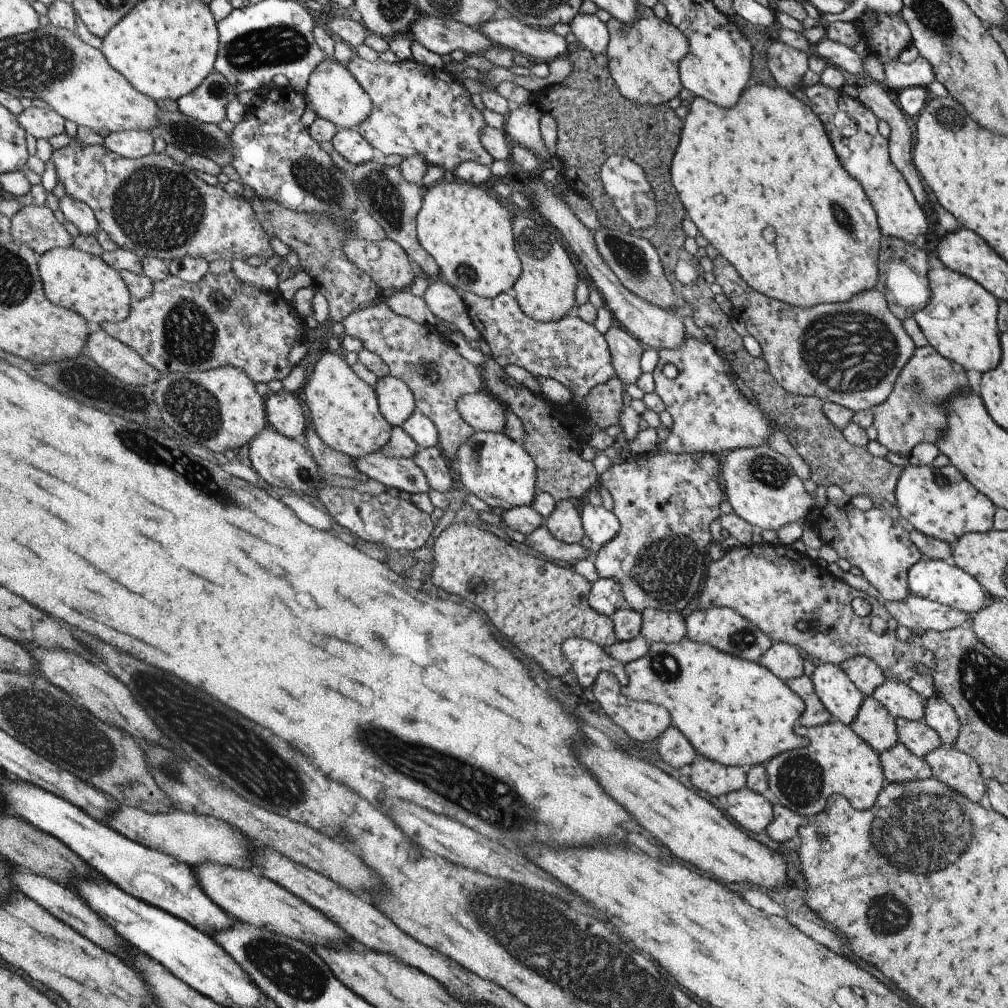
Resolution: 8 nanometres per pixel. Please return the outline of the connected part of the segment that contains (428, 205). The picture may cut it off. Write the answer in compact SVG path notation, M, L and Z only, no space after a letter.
M448 176L433 183L432 188L429 188L426 194L424 194L422 206L417 214L417 237L422 248L424 248L428 254L431 254L432 258L436 259L439 266L440 278L450 283L460 293L473 292L482 298L493 299L501 292L505 292L508 288L512 288L520 278L523 266L514 246L512 216L510 216L510 212L508 212L503 202L499 201L496 197L490 196L490 190L485 189L484 186L470 184L452 176Z

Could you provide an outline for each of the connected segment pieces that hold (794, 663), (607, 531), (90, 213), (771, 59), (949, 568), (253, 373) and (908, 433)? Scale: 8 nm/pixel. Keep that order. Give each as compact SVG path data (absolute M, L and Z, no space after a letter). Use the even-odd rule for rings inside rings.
M773 643L758 662L783 681L804 675L800 652L794 645L788 643Z
M602 505L585 506L581 513L581 521L585 535L590 538L594 549L600 549L612 540L621 527L616 515Z
M66 193L59 199L59 214L62 220L69 220L78 228L80 234L94 235L99 228L94 211L81 200L72 198Z
M780 41L769 44L767 64L778 86L791 93L802 84L802 77L808 70L808 56L805 52Z
M920 559L907 572L907 585L916 596L927 598L950 608L970 613L980 610L986 601L987 594L979 582L965 570L944 559Z
M233 269L220 274L208 271L198 282L195 283L183 281L181 278L170 274L170 276L164 278L164 280L153 281L152 288L153 293L150 294L150 296L147 296L142 300L131 300L131 312L129 313L128 318L117 323L105 322L98 325L97 328L104 329L110 336L115 339L119 339L119 341L123 342L126 346L132 347L148 364L150 364L150 366L155 367L162 376L171 372L187 373L192 371L207 371L218 367L233 366L245 371L252 379L252 382L268 383L270 380L283 381L286 376L291 373L290 364L288 364L288 352L290 352L292 344L294 344L294 342L300 338L300 334L304 332L304 326L298 322L296 312L290 308L290 304L286 302L286 299L278 290L262 292L259 288L256 288L256 286L242 282L242 280L236 276Z
M932 346L916 347L912 358L900 370L890 396L882 404L871 408L873 425L878 431L876 440L890 452L907 456L911 454L912 448L919 442L935 444L945 433L945 428L947 427L947 418L943 406L954 393L959 393L960 391L970 391L966 372L962 368L958 368L954 362L938 354L938 351L934 350Z

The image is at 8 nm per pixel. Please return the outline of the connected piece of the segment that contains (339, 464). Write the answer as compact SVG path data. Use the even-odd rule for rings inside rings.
M308 422L305 435L308 448L314 455L315 461L319 463L319 466L322 467L324 471L338 474L338 476L356 478L361 481L368 480L368 477L357 469L351 456L335 451L318 436L311 422Z

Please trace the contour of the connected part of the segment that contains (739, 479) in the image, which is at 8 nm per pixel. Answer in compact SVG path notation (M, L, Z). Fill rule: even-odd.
M768 444L734 449L721 457L721 475L725 498L734 512L762 530L778 530L784 524L806 520L814 509L815 497L804 488L786 456L774 451Z

